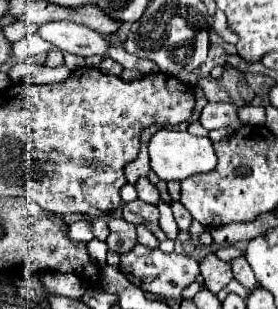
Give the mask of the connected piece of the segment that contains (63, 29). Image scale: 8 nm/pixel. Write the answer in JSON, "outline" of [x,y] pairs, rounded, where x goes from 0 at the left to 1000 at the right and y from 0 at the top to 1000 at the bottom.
{"outline":[[[180,71],[137,91],[137,110],[187,136],[209,162],[237,162],[273,181],[381,181],[396,142],[374,117],[302,78],[259,71]]]}

